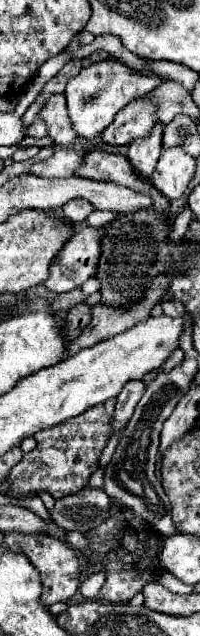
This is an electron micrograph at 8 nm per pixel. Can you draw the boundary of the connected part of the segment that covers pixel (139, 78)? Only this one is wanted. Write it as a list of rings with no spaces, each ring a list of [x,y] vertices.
[[[107,57],[105,61],[83,67],[75,77],[67,81],[67,87],[65,87],[65,97],[67,97],[73,129],[77,131],[79,137],[93,139],[95,135],[99,135],[105,127],[113,123],[117,111],[121,111],[129,101],[133,101],[135,97],[143,97],[145,93],[153,91],[159,85],[161,85],[161,79],[153,75],[139,75],[131,71],[125,63],[113,57]]]

